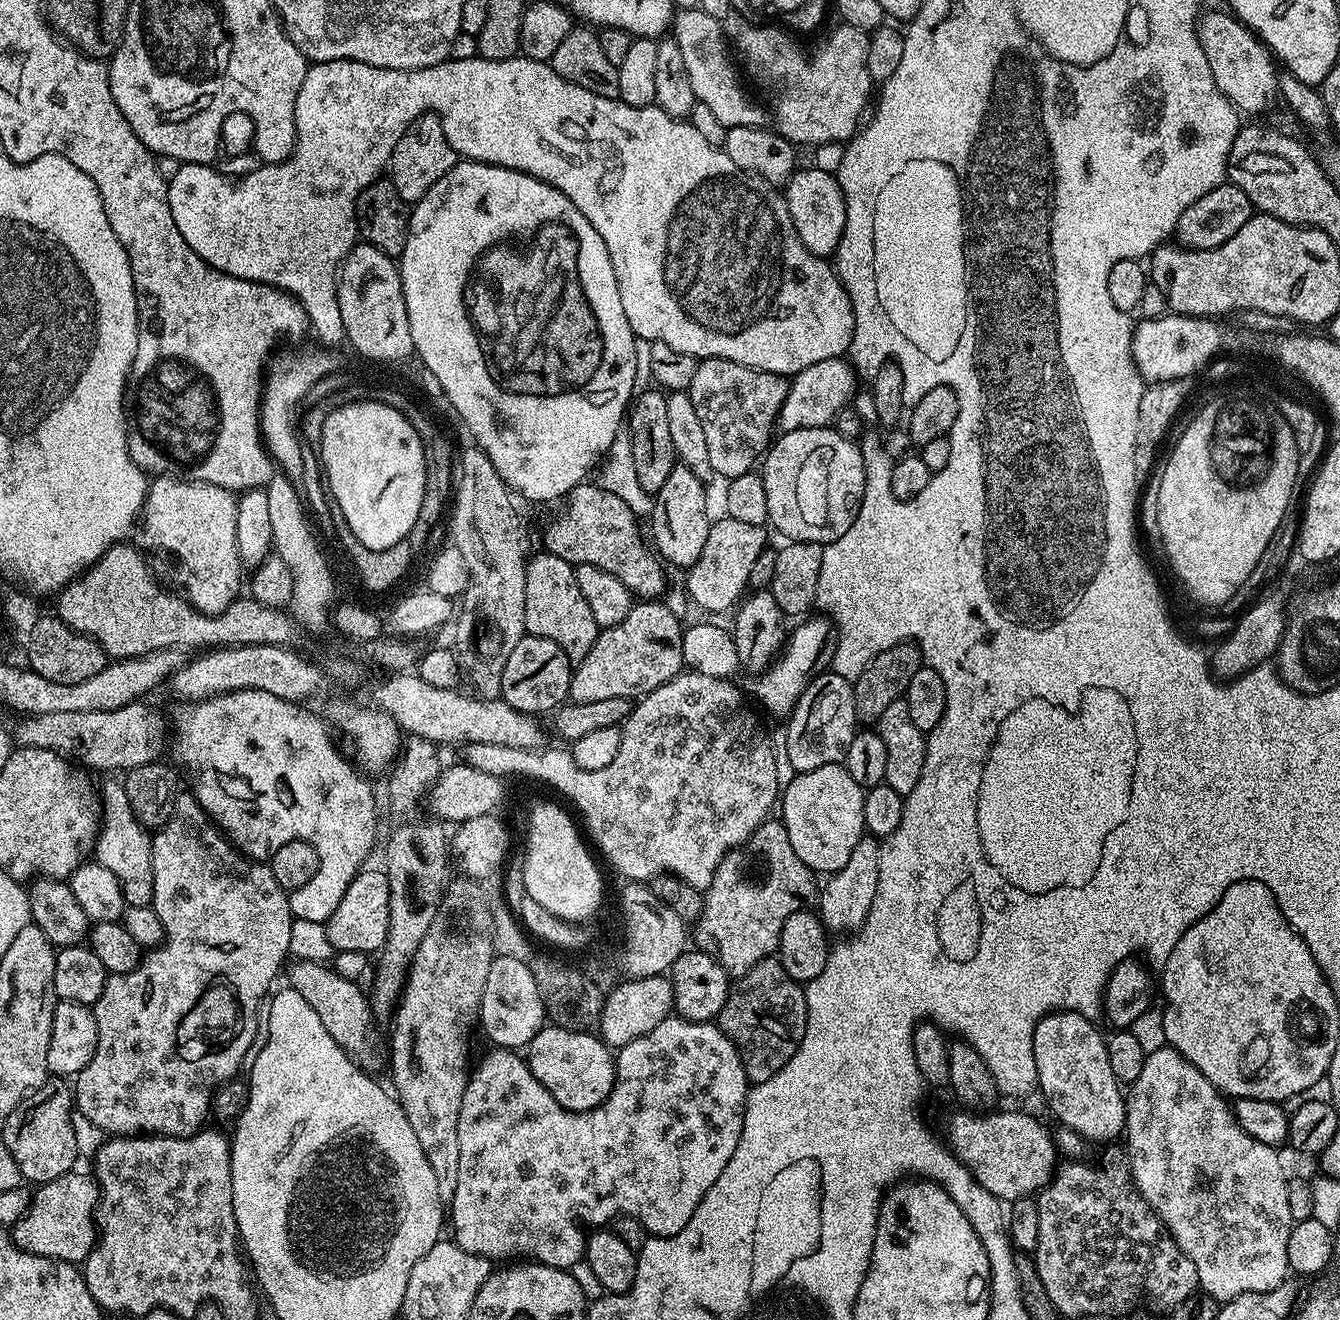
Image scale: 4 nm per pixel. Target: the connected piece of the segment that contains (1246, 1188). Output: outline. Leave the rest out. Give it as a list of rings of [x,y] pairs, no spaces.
[[[1171,1046],[1149,1052],[1142,1066],[1142,1074],[1138,1074],[1138,1078],[1131,1084],[1130,1091],[1127,1093],[1124,1126],[1126,1137],[1128,1136],[1126,1167],[1132,1174],[1132,1183],[1140,1191],[1142,1198],[1146,1198],[1148,1205],[1156,1211],[1176,1245],[1186,1254],[1186,1258],[1194,1262],[1194,1270],[1198,1270],[1200,1288],[1207,1295],[1217,1302],[1227,1302],[1238,1298],[1238,1294],[1274,1290],[1274,1286],[1285,1283],[1287,1276],[1284,1275],[1289,1275],[1290,1272],[1286,1258],[1286,1242],[1290,1242],[1290,1230],[1294,1222],[1290,1218],[1290,1205],[1286,1198],[1286,1186],[1290,1176],[1289,1173],[1284,1173],[1284,1164],[1279,1156],[1281,1153],[1275,1148],[1258,1142],[1258,1138],[1250,1138],[1250,1134],[1246,1134],[1246,1130],[1238,1126],[1233,1105],[1219,1088],[1212,1085],[1210,1078],[1206,1078],[1206,1074],[1198,1070],[1198,1066],[1191,1064],[1185,1056],[1175,1052]]]

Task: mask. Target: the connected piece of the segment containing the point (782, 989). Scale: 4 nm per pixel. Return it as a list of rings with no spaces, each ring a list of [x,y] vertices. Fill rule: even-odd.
[[[769,958],[750,966],[746,974],[737,976],[731,981],[726,1006],[722,1006],[718,1017],[718,1027],[738,1050],[749,1085],[755,1086],[762,1082],[770,1082],[770,1078],[774,1078],[774,1074],[778,1074],[778,1070],[782,1070],[782,1066],[786,1066],[786,1062],[794,1058],[806,1034],[807,1021],[808,1007],[801,981],[790,978],[790,974],[786,974],[780,959]]]

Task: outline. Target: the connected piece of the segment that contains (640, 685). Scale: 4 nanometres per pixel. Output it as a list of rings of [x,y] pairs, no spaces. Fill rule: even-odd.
[[[600,628],[594,646],[590,646],[590,654],[575,665],[568,694],[573,704],[599,702],[605,698],[632,700],[670,682],[681,671],[678,656],[632,656],[632,650],[626,650],[626,640],[616,640],[610,629]]]

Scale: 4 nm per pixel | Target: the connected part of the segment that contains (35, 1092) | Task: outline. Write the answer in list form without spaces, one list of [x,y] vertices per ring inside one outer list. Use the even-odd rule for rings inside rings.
[[[49,1078],[40,1088],[33,1088],[28,1097],[23,1100],[6,1118],[6,1126],[2,1130],[2,1142],[10,1146],[10,1154],[18,1161],[18,1170],[22,1170],[25,1181],[39,1186],[49,1184],[54,1178],[73,1171],[75,1160],[78,1160],[74,1140],[74,1129],[71,1126],[71,1116],[74,1113],[74,1092],[69,1081],[64,1078]]]

